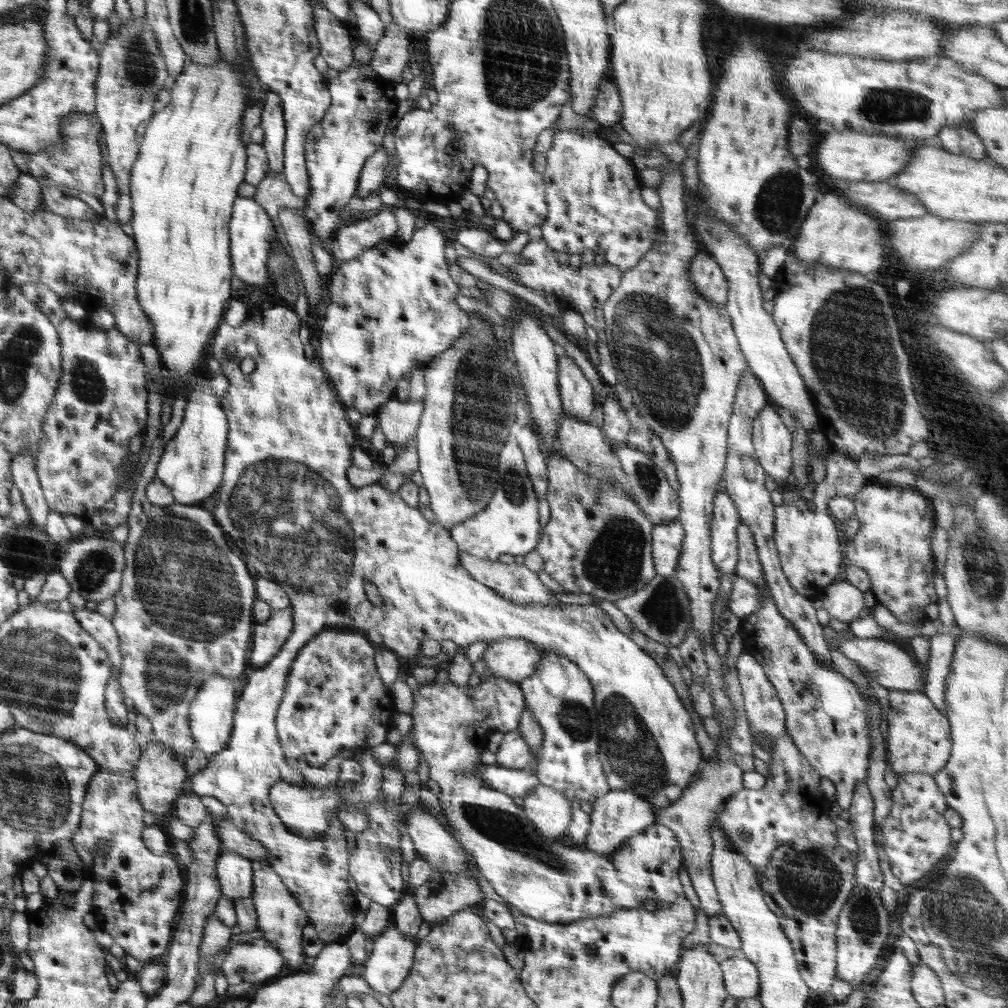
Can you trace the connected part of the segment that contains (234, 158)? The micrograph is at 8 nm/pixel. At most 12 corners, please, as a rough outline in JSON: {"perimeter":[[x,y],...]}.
{"perimeter":[[186,59],[130,172],[178,391],[232,303],[248,79]]}

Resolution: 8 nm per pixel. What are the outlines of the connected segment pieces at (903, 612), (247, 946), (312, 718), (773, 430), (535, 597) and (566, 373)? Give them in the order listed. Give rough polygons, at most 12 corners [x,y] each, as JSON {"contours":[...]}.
{"contours":[[[871,479],[844,559],[902,622],[938,598],[933,501]],[[264,937],[230,948],[220,969],[229,984],[265,984],[284,957]],[[322,629],[290,665],[283,752],[321,767],[387,745],[399,711],[362,631]],[[767,401],[752,421],[753,447],[777,484],[792,472],[792,433]],[[458,558],[474,580],[516,604],[558,605],[538,574],[518,563]],[[566,354],[558,356],[563,410],[589,421],[593,387]]]}

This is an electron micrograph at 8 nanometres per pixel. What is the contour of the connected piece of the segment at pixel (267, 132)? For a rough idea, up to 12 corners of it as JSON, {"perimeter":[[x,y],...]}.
{"perimeter":[[267,92],[259,125],[269,174],[283,171],[282,99]]}

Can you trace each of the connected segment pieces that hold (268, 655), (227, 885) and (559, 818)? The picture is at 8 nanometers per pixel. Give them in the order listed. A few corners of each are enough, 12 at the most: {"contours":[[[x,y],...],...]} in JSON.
{"contours":[[[292,604],[255,623],[248,665],[270,662],[292,632]],[[222,848],[216,864],[222,896],[251,898],[252,860]],[[540,784],[522,810],[542,837],[562,839],[573,803]]]}

